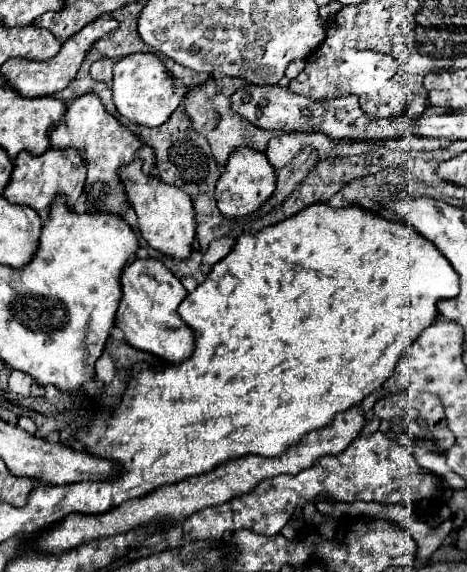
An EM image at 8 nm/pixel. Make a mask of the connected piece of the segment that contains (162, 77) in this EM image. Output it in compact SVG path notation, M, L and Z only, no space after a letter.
M133 53L123 57L113 67L113 103L117 111L133 123L145 127L159 127L163 125L171 113L181 105L185 95L185 87L177 87L171 81L171 75L163 61L153 53Z

